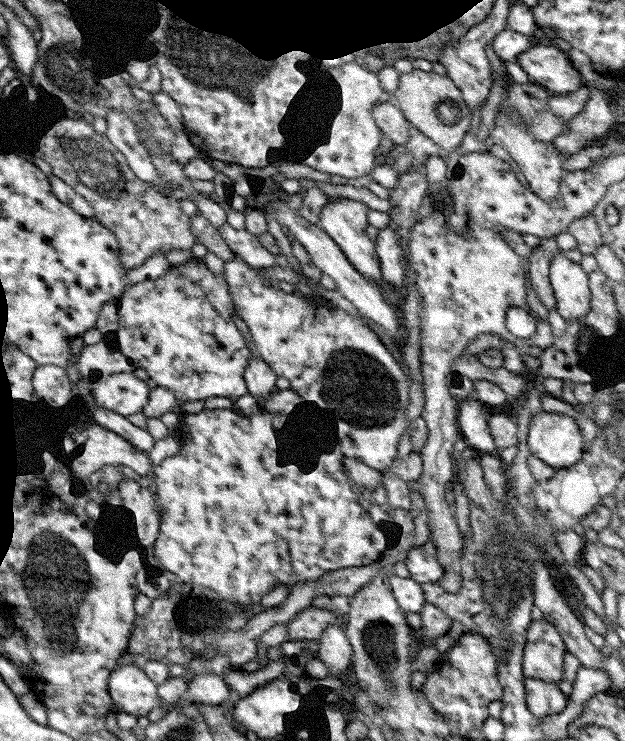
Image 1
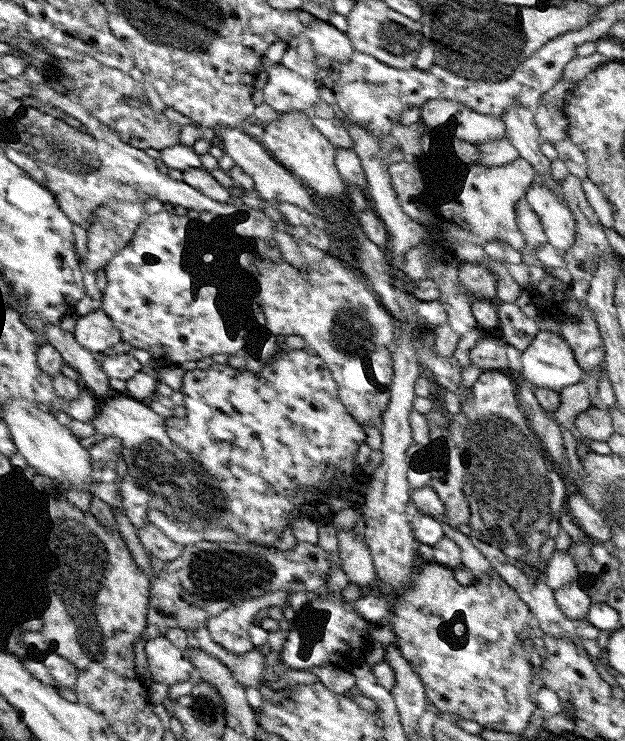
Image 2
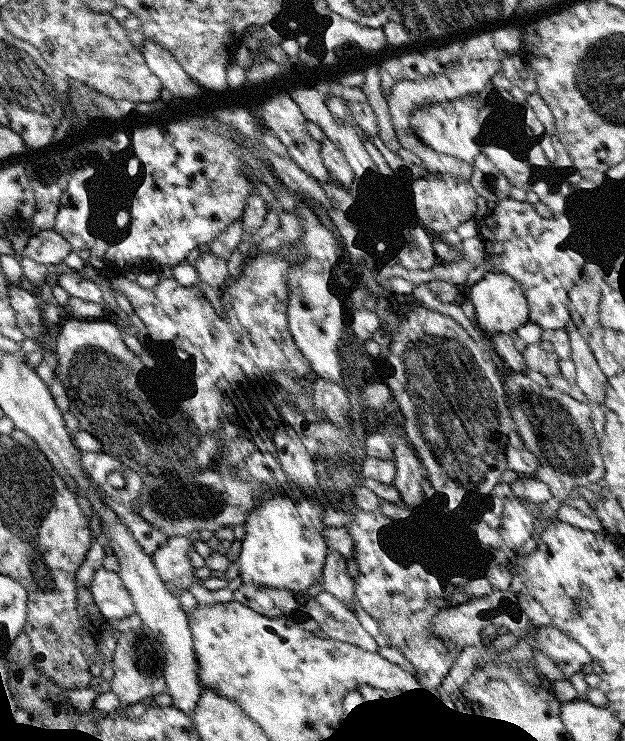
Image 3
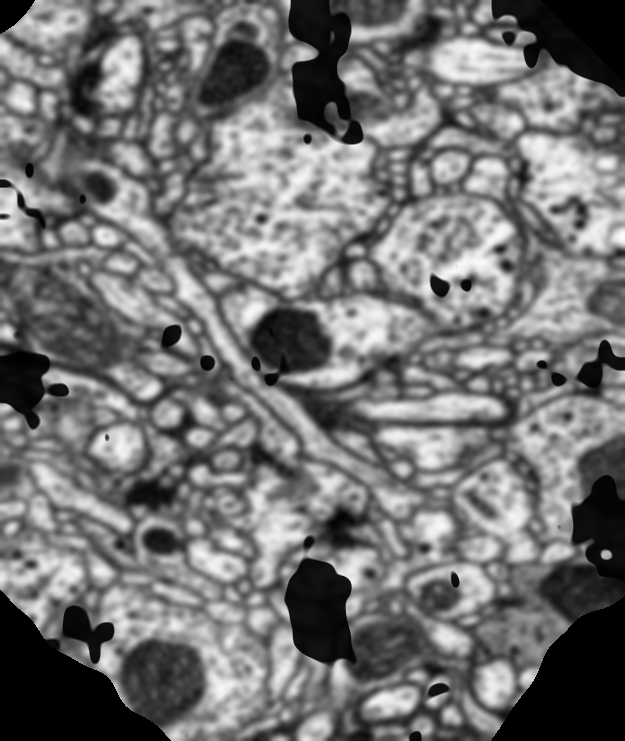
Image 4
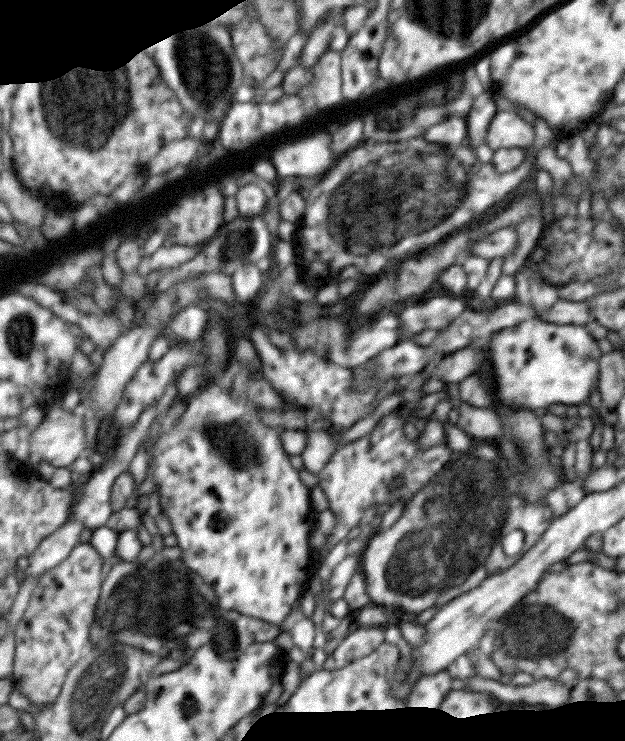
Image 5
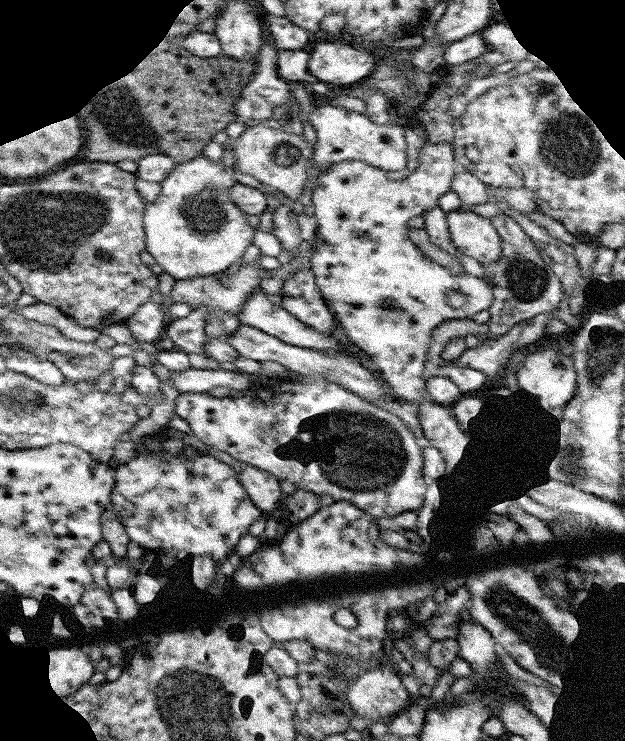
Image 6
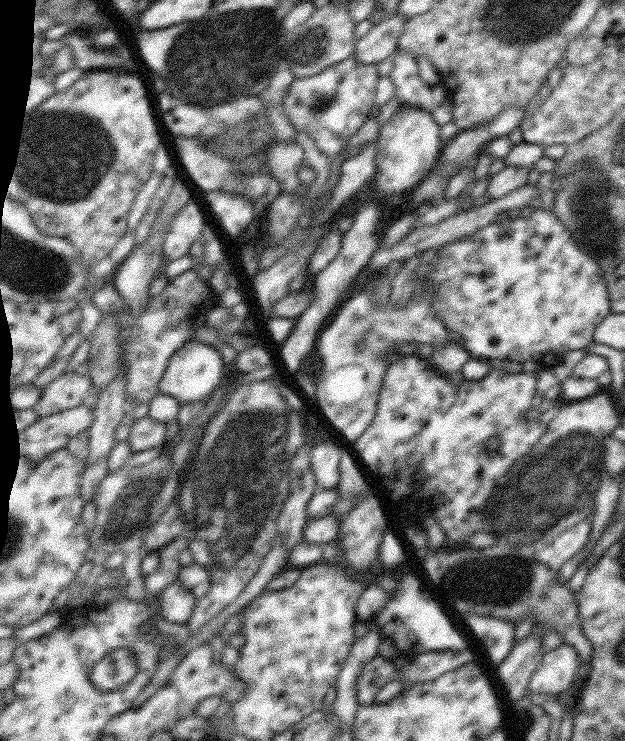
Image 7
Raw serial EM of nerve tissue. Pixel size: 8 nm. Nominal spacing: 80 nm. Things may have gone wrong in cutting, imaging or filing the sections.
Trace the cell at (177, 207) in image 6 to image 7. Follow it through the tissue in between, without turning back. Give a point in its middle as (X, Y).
(410, 91)

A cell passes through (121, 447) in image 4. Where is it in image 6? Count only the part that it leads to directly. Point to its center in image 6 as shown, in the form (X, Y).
(548, 379)

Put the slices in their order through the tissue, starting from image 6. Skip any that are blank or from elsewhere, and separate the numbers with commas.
6, 1, 4, 2, 7, 3, 5

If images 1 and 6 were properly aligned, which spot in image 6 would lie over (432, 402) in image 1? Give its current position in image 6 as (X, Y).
(428, 422)

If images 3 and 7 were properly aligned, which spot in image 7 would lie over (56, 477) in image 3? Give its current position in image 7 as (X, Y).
(617, 550)

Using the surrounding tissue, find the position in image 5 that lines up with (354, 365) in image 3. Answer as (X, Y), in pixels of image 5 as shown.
(371, 302)

